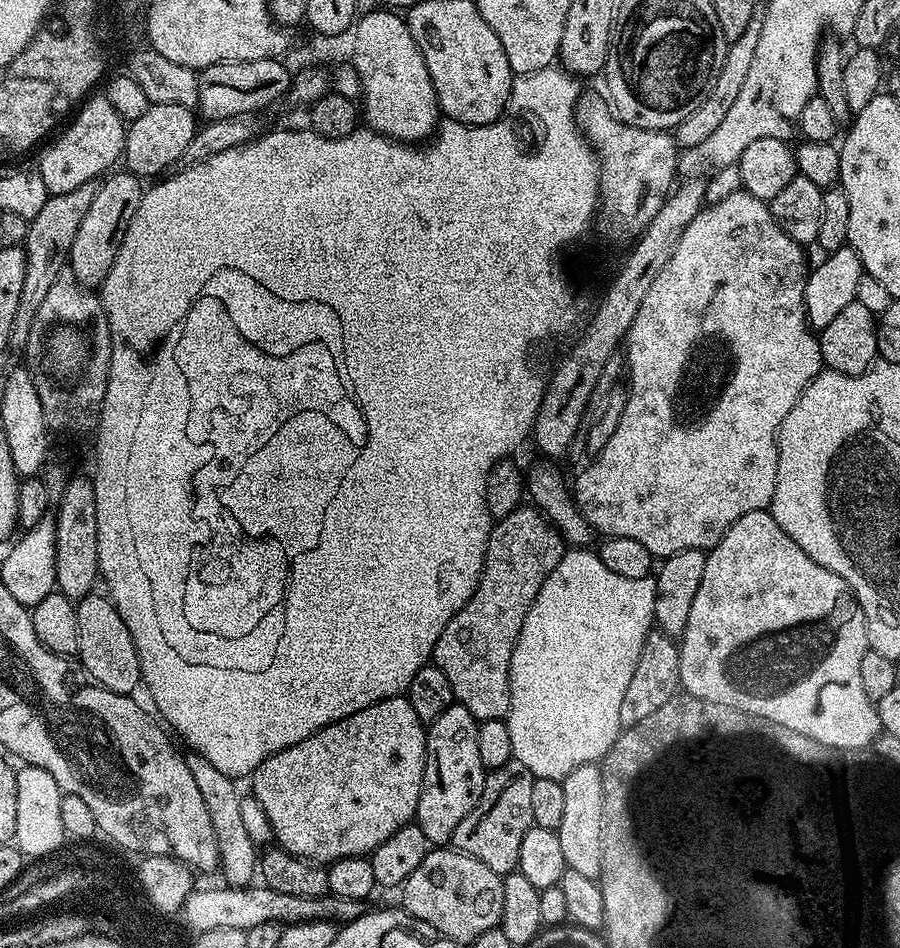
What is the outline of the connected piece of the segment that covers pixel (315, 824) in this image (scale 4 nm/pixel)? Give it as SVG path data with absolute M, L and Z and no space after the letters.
M401 694L380 700L365 708L359 708L354 714L342 718L333 724L327 724L313 736L308 736L294 746L286 746L286 750L278 750L273 756L268 756L256 767L250 777L251 795L258 798L262 810L266 810L266 818L270 818L272 835L275 843L290 854L303 856L305 860L313 862L331 862L343 856L362 856L371 854L379 844L384 842L390 834L394 834L402 826L413 823L418 806L418 798L422 790L424 777L424 757L426 756L426 724L414 714L414 706L410 706L407 695Z

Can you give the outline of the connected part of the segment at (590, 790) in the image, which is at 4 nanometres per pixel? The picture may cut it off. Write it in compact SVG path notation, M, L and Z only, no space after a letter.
M596 764L570 770L562 781L563 809L560 827L555 829L562 846L562 858L571 871L599 877L602 858L602 774Z

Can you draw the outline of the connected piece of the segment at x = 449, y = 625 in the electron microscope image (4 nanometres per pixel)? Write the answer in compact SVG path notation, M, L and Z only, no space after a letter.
M522 506L506 518L495 521L488 533L488 545L484 551L484 569L476 588L471 589L472 596L463 601L459 610L446 622L442 634L432 651L431 663L446 674L450 681L450 690L455 703L466 706L470 714L474 714L477 722L485 720L504 720L510 706L510 658L514 654L514 646L518 642L518 634L522 630L522 622L526 622L526 614L550 570L558 566L564 557L566 542L560 537L560 531L540 513L535 506Z

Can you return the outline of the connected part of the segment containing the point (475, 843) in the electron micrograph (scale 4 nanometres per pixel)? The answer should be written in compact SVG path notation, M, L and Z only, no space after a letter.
M515 758L501 768L491 769L484 777L482 794L474 810L470 810L470 814L466 814L466 818L458 822L450 841L451 847L478 858L482 866L490 866L490 870L494 870L502 878L509 872L517 871L522 837L528 828L533 827L530 810L530 786L533 779L532 772L526 770L526 766L522 766L522 762Z

